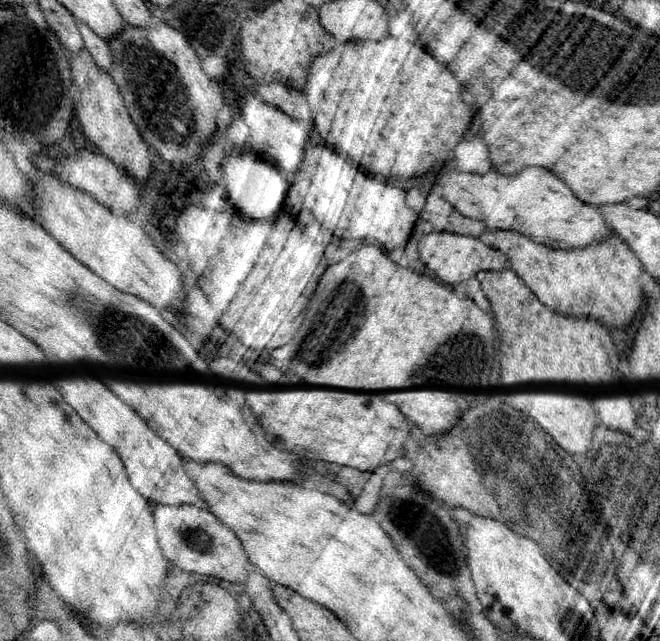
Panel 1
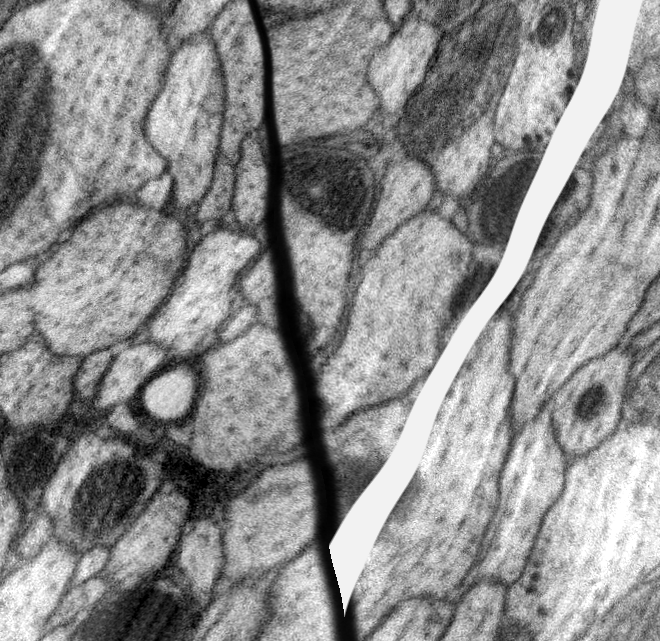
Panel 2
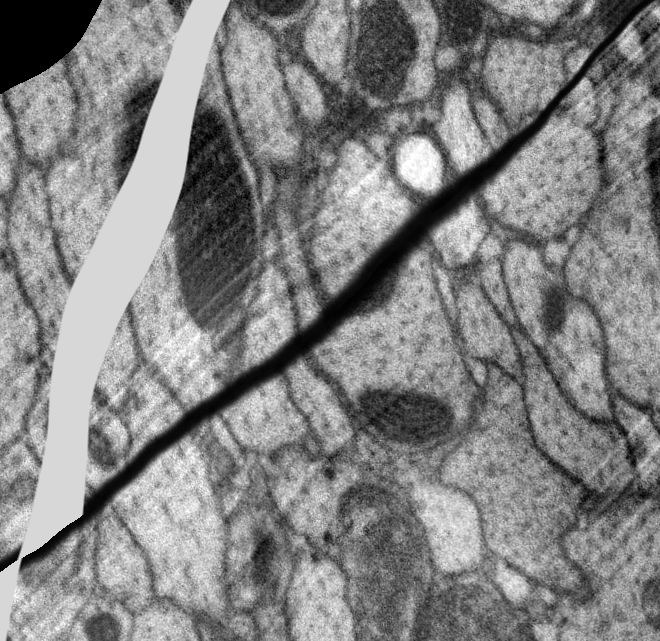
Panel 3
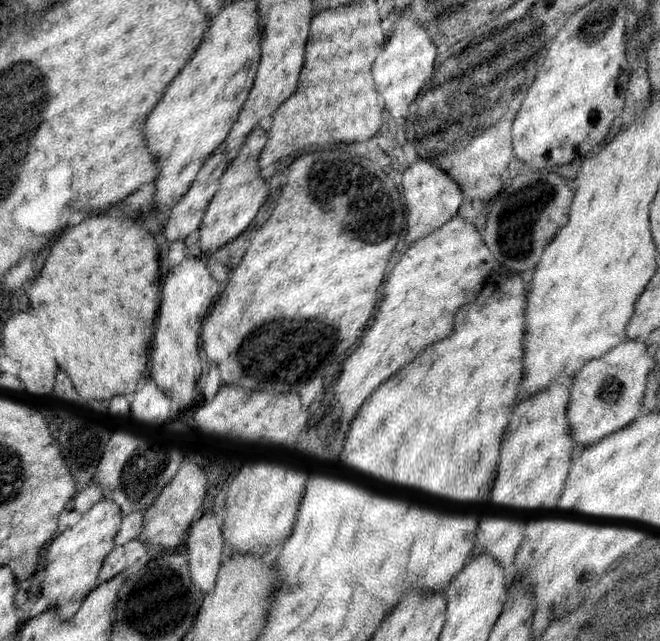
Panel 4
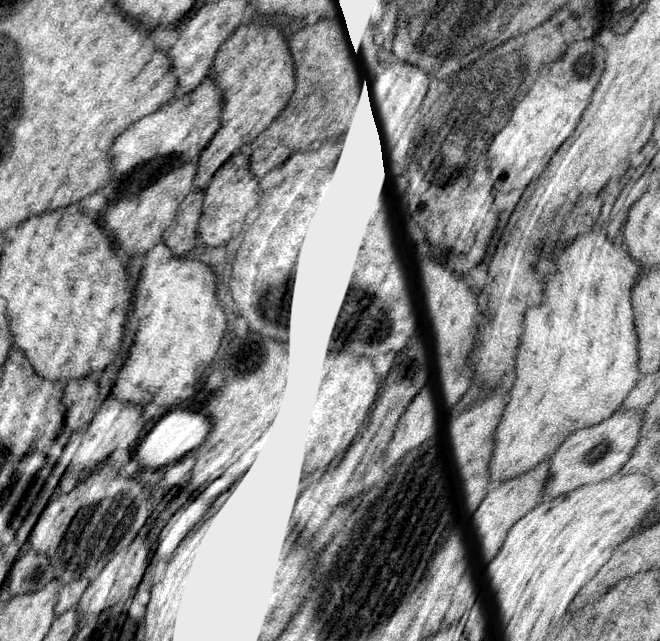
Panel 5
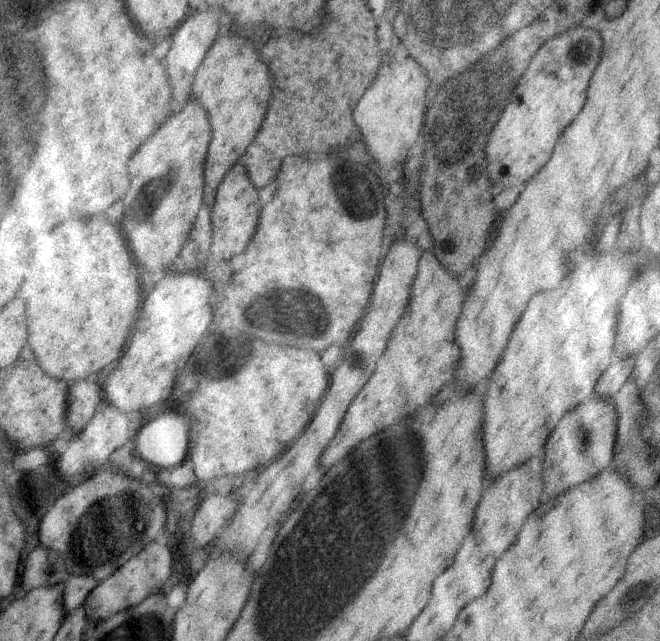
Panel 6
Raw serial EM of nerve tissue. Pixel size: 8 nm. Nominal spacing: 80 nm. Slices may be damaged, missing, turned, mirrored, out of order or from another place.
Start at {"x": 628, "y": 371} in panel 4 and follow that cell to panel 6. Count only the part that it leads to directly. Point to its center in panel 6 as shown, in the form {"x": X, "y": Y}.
{"x": 582, "y": 445}

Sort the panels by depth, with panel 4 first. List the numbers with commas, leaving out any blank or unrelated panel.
4, 2, 1, 3, 5, 6

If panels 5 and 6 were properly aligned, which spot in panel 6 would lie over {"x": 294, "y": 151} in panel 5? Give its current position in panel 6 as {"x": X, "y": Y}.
{"x": 285, "y": 161}

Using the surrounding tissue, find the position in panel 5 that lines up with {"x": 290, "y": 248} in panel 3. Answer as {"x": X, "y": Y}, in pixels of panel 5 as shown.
{"x": 372, "y": 450}

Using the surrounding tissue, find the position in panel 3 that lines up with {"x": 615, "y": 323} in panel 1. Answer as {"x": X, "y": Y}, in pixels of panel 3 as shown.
{"x": 592, "y": 501}

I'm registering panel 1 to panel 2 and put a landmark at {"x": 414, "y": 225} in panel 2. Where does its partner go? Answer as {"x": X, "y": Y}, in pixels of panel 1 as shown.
{"x": 406, "y": 427}

